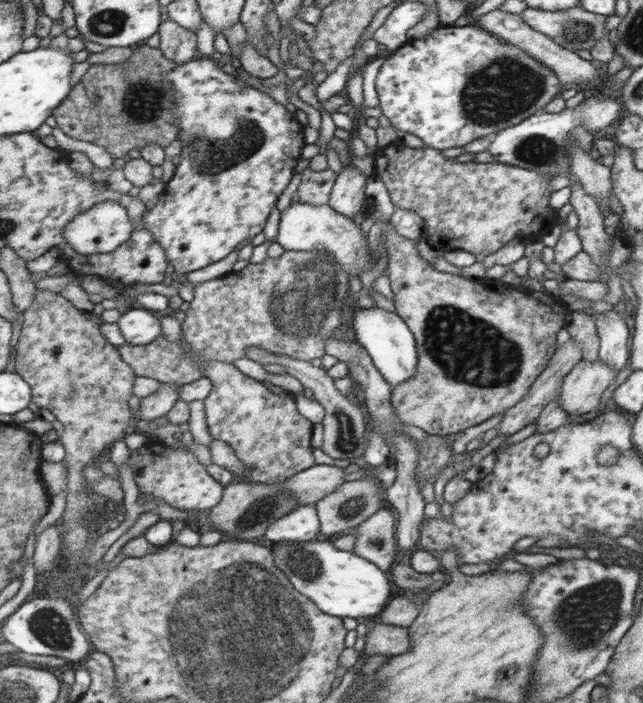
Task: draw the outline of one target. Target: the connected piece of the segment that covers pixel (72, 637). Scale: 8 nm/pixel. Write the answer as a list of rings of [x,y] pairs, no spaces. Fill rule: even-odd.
[[[64,597],[25,601],[3,622],[1,630],[5,640],[19,651],[39,656],[58,656],[71,662],[81,662],[81,658],[91,654],[91,641],[81,632],[82,624],[77,611]]]

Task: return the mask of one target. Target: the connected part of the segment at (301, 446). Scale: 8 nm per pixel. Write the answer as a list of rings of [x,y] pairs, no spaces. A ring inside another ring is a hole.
[[[198,356],[192,360],[196,364],[203,365],[205,377],[213,381],[213,390],[204,400],[206,404],[207,424],[214,440],[226,442],[235,449],[237,456],[247,467],[247,476],[255,483],[275,484],[283,483],[299,472],[317,465],[313,456],[313,444],[311,436],[314,433],[314,422],[311,422],[298,409],[297,399],[290,393],[275,394],[271,392],[263,381],[249,378],[240,372],[237,367],[227,362],[204,362],[197,360]]]

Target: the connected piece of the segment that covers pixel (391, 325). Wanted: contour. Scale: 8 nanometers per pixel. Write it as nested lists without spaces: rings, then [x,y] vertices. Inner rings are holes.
[[[374,306],[353,310],[350,320],[354,341],[366,351],[372,365],[389,384],[391,390],[413,377],[417,368],[416,343],[411,328],[400,315]]]

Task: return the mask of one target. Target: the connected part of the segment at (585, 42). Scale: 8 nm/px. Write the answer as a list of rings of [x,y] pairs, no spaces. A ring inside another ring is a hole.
[[[580,6],[555,11],[525,7],[518,15],[527,26],[574,53],[597,44],[607,28],[607,16],[587,12]]]

